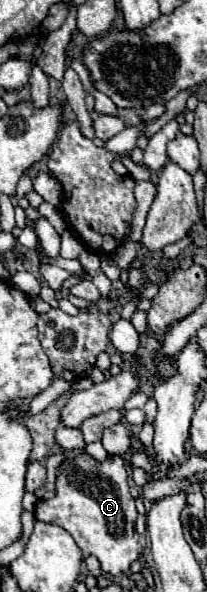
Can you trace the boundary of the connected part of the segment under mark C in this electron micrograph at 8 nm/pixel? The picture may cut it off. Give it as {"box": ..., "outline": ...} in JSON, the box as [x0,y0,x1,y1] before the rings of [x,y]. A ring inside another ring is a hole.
{"box":[34,452,142,576],"outline":[[[84,452],[82,456],[64,460],[58,468],[54,498],[38,502],[34,516],[42,522],[58,524],[70,532],[84,556],[94,554],[106,574],[120,576],[128,572],[130,564],[142,554],[140,536],[134,528],[136,506],[128,490],[128,474],[122,456],[96,462]]]}

